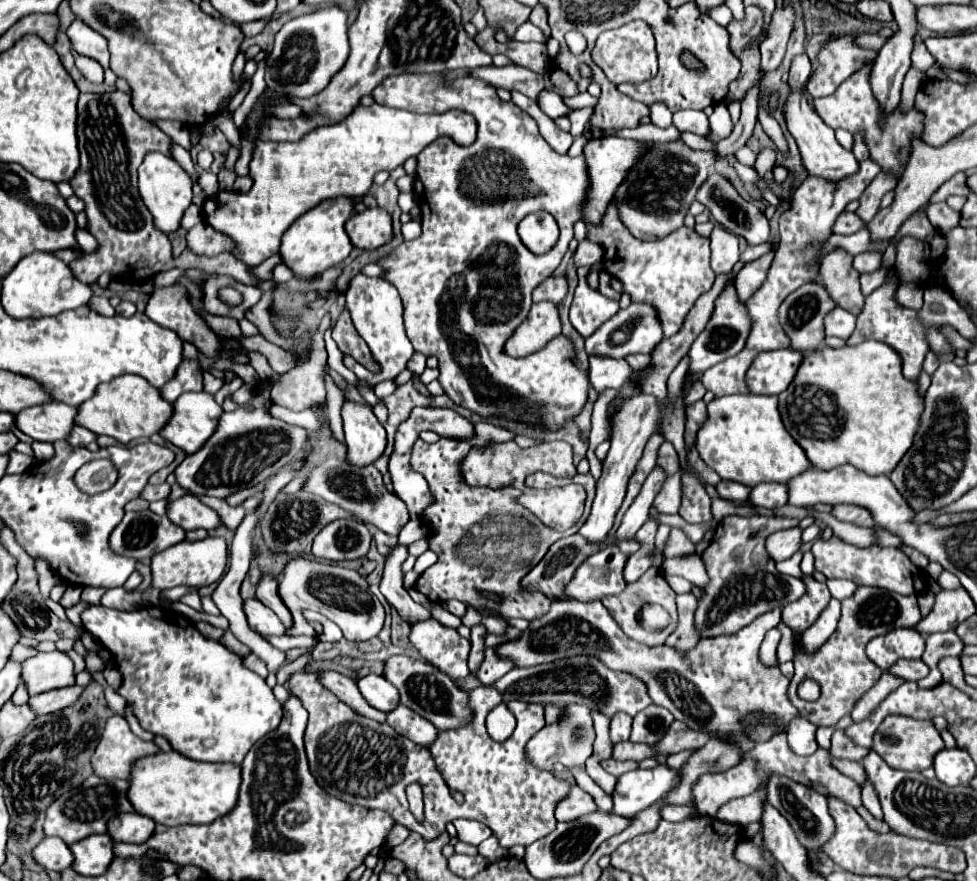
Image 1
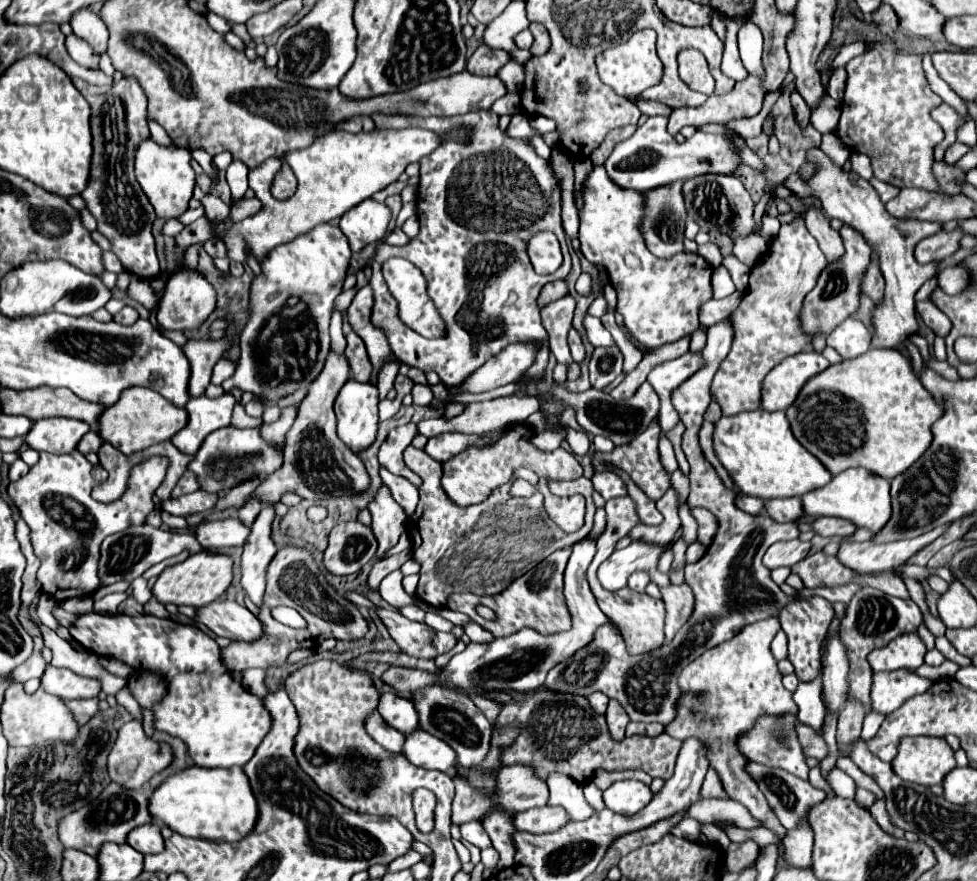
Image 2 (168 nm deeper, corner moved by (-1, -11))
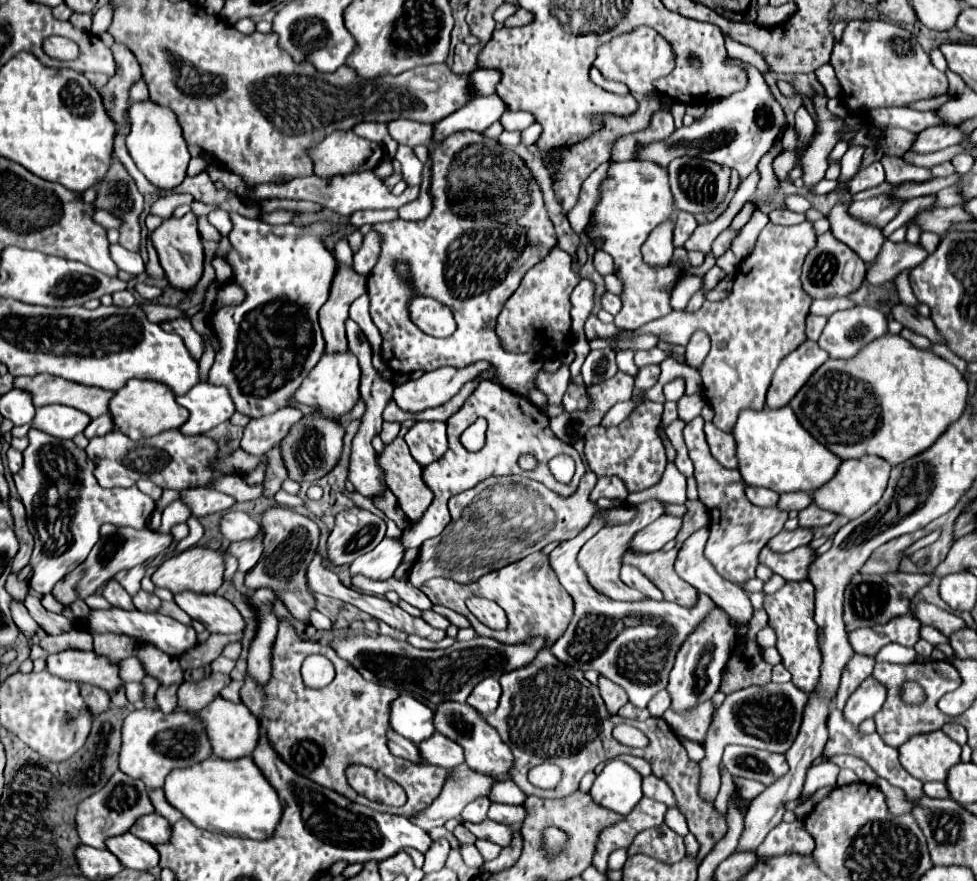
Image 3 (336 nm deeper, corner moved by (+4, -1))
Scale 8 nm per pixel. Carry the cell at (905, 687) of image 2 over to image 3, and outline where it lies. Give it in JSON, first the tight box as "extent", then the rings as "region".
{"extent":[842,676,886,726],"region":[[[870,676],[848,698],[848,702],[842,710],[844,720],[850,722],[852,726],[860,726],[866,718],[872,718],[882,708],[884,700],[886,700],[884,686],[880,686],[880,682],[872,680],[872,676]]]}

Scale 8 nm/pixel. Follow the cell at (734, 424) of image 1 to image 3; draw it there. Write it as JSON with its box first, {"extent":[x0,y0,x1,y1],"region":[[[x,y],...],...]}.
{"extent":[732,406,842,494],"region":[[[790,406],[780,410],[742,410],[732,430],[736,438],[738,470],[746,484],[762,486],[778,494],[784,492],[814,492],[838,472],[842,460],[804,430]]]}

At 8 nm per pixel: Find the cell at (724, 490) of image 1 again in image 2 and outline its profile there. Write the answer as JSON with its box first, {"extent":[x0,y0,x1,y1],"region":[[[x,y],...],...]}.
{"extent":[735,494,763,514],"region":[[[737,494],[735,506],[741,508],[743,512],[747,512],[747,514],[759,514],[759,512],[763,510],[763,502],[761,502],[761,498],[747,496],[747,494]]]}

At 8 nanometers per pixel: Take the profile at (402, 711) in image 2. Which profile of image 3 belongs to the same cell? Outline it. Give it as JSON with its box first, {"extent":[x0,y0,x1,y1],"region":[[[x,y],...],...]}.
{"extent":[390,694,436,744],"region":[[[402,694],[400,698],[396,698],[396,702],[392,702],[392,716],[390,716],[392,730],[416,744],[434,734],[436,728],[432,718],[434,718],[432,708],[428,708],[426,704],[418,702],[412,696]]]}

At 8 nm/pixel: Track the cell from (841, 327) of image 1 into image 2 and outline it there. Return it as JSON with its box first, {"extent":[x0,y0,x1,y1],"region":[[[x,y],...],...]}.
{"extent":[827,318,869,358],"region":[[[847,318],[827,336],[827,346],[835,348],[843,358],[857,358],[869,350],[869,330],[863,322]]]}

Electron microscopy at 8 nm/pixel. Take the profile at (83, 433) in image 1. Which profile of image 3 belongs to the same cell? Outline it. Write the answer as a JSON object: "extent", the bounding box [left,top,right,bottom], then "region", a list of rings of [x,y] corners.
{"extent":[84,414,114,438],"region":[[[104,414],[104,416],[100,416],[100,418],[94,418],[94,420],[88,424],[88,428],[84,430],[84,434],[86,434],[86,438],[94,438],[94,436],[104,436],[104,434],[108,434],[110,430],[114,430],[114,422],[112,422],[110,414]]]}

